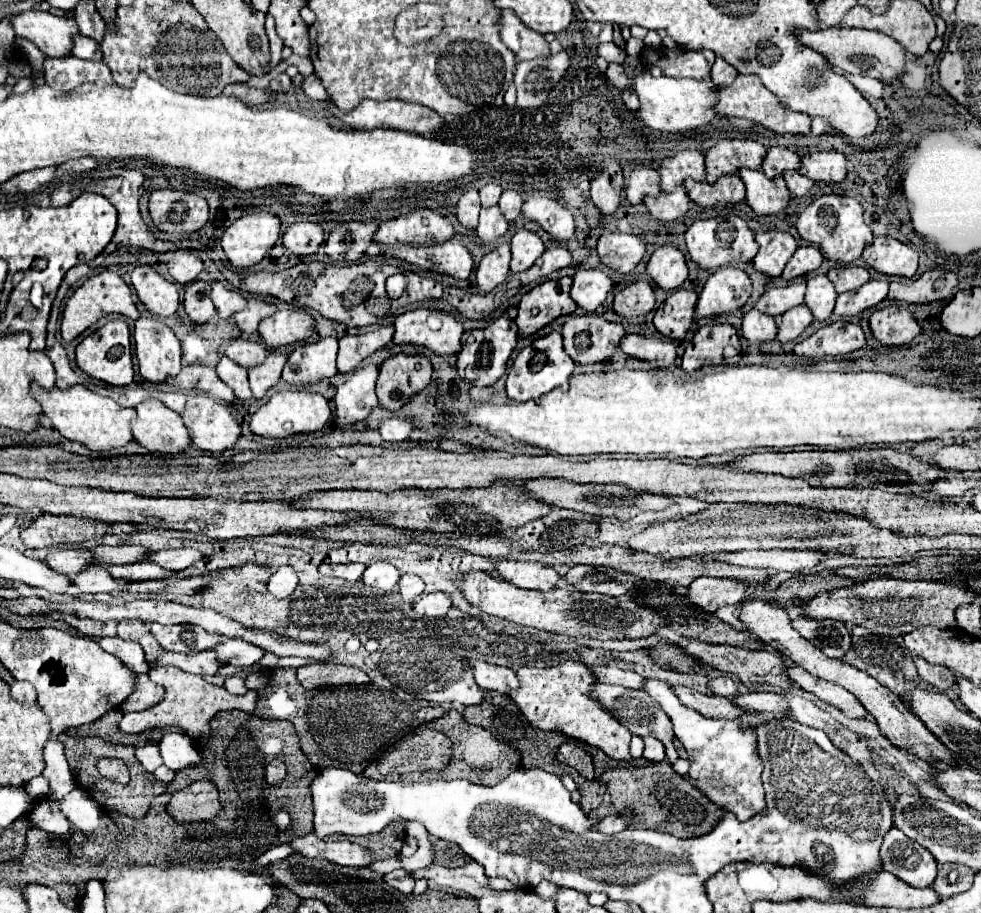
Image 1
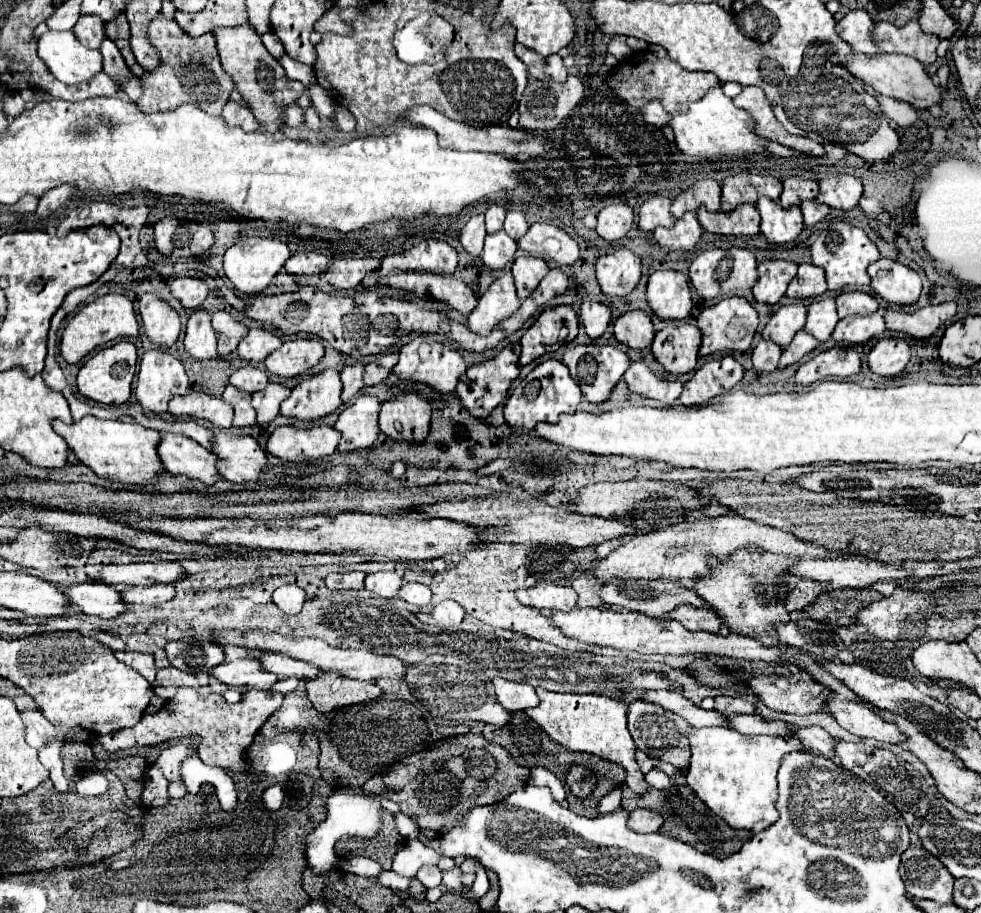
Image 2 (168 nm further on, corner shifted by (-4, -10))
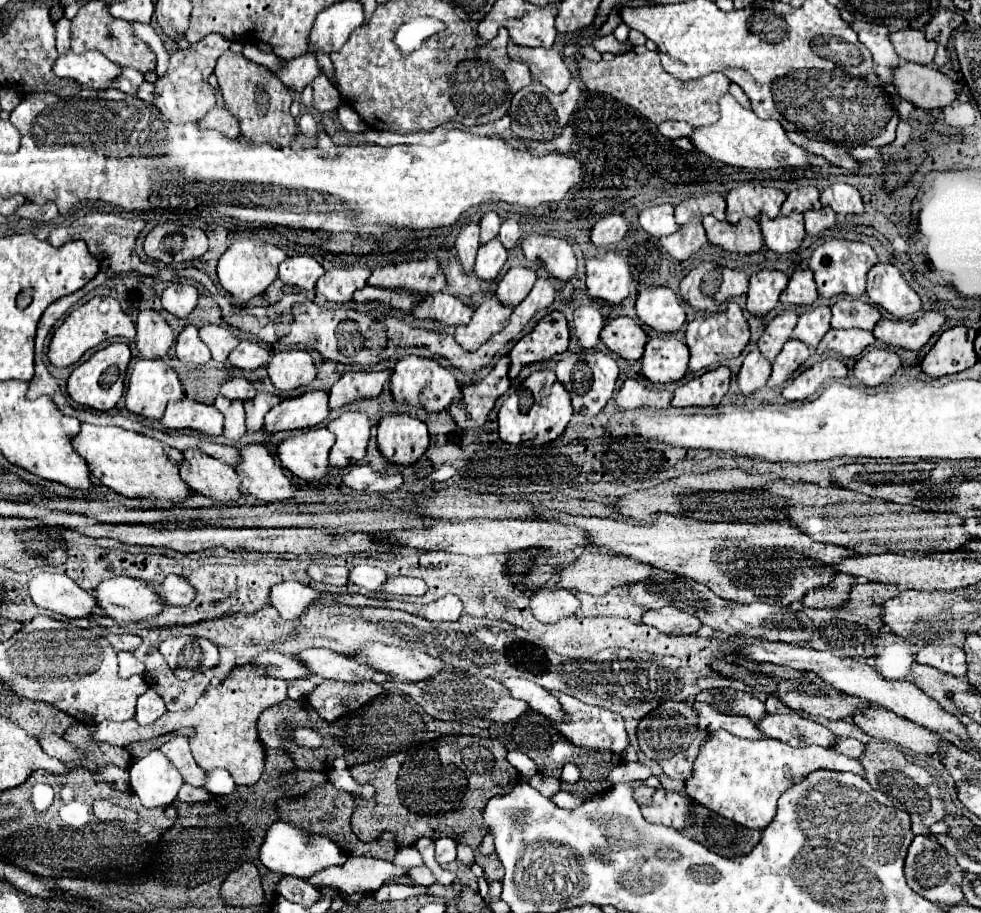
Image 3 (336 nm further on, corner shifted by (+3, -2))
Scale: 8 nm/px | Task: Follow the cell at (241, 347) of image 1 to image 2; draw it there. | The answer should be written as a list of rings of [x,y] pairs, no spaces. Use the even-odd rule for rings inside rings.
[[[245,366],[245,368],[237,368],[229,382],[233,386],[237,386],[239,390],[245,390],[245,392],[255,392],[255,390],[263,390],[269,382],[269,376],[265,370],[261,368],[253,368],[253,366]]]

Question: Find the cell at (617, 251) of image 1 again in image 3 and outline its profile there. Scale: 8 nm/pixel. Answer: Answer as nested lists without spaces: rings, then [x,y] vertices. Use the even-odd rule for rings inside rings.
[[[616,252],[586,262],[586,292],[594,300],[622,304],[630,296],[630,268]]]

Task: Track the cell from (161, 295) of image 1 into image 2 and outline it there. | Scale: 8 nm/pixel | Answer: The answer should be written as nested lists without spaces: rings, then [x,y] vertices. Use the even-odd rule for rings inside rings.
[[[151,292],[143,294],[139,304],[143,328],[149,340],[155,342],[157,346],[173,346],[181,332],[179,312]]]

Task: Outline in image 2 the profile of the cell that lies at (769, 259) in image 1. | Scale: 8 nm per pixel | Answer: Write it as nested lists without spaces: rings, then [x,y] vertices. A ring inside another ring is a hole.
[[[763,260],[759,264],[759,278],[753,286],[753,296],[759,302],[775,304],[785,296],[787,284],[797,274],[797,264],[791,260]]]

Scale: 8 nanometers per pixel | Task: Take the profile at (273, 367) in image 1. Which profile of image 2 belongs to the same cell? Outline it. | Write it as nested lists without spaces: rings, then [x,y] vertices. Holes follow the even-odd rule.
[[[269,382],[265,390],[253,392],[253,408],[257,410],[257,424],[267,426],[277,414],[279,404],[287,398],[291,390],[281,382]]]

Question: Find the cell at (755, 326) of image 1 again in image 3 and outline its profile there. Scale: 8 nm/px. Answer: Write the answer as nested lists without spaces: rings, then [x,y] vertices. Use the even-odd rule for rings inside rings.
[[[758,350],[748,352],[744,358],[744,364],[738,372],[740,392],[744,396],[754,394],[756,390],[760,390],[766,384],[768,376],[770,376],[770,362]]]

